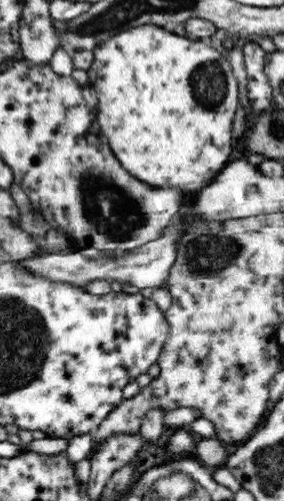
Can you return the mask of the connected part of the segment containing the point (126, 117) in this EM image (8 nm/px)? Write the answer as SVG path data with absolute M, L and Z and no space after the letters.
M153 25L123 31L96 49L91 68L97 74L97 83L92 88L94 92L99 89L96 111L100 130L121 167L142 183L179 190L192 197L208 187L213 181L211 175L217 177L229 162L234 144L232 118L239 107L239 89L232 67L221 51L208 40L191 41L185 37Z

